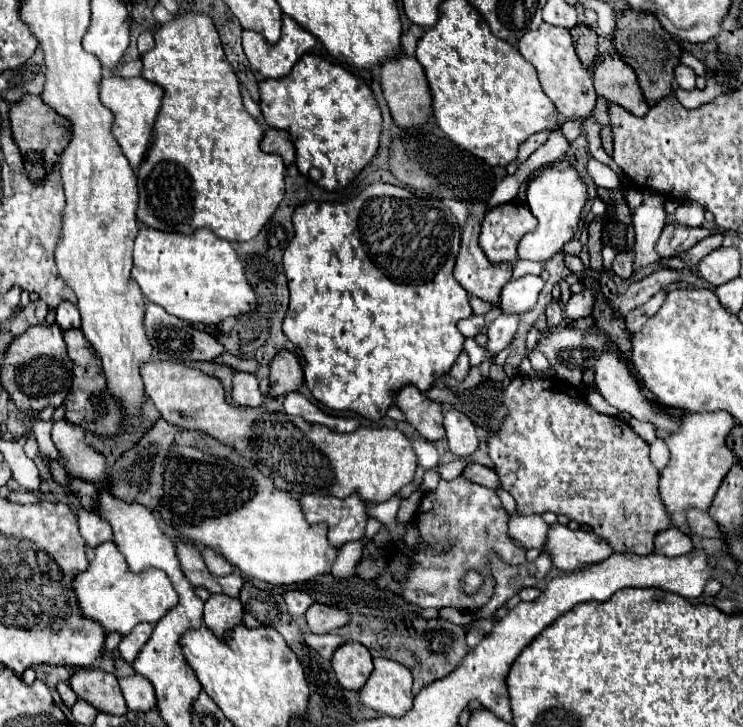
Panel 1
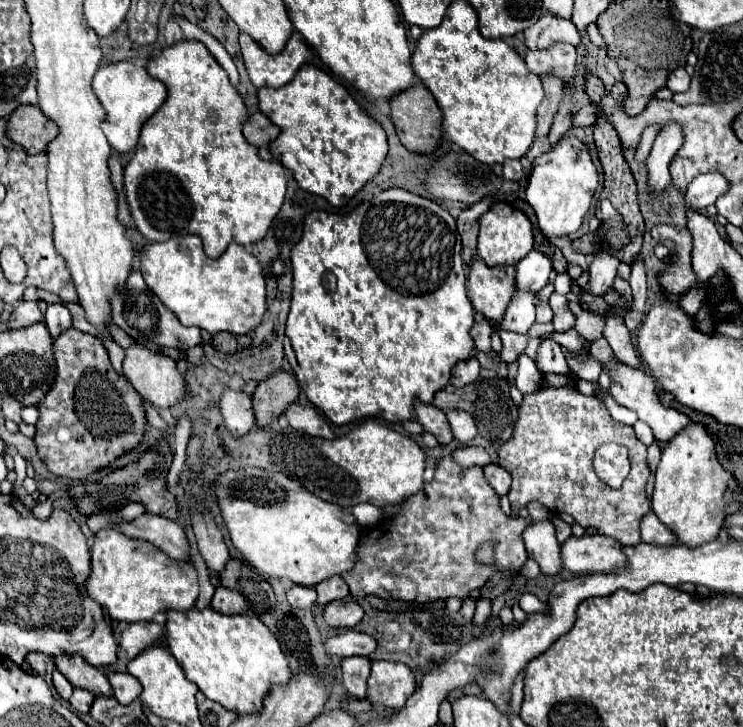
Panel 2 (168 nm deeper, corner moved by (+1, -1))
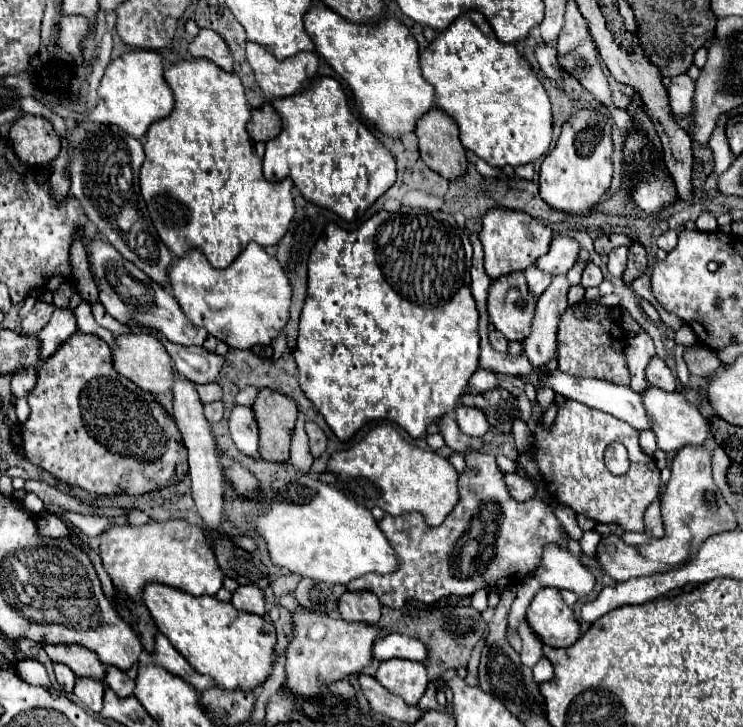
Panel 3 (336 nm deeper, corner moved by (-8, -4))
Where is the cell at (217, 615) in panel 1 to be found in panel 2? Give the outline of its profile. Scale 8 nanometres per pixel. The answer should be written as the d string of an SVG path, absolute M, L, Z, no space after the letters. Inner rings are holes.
M217 587L211 601L211 609L223 615L241 615L247 611L247 603L245 597L241 597L239 593L233 593L225 587Z

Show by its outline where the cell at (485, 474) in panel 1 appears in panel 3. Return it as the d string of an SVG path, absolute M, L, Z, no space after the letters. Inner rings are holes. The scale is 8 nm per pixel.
M506 474L506 484L508 484L508 488L510 488L510 494L512 494L518 502L532 500L532 498L536 496L536 490L538 490L528 478L524 478L524 476L520 476L520 474Z

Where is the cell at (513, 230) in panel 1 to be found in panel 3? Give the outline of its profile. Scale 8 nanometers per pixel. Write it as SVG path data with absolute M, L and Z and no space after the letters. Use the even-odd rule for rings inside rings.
M492 208L482 218L478 238L484 246L486 274L492 280L496 280L498 276L506 276L506 274L512 274L512 272L518 272L518 270L526 270L542 254L546 254L548 246L552 242L552 230L548 226L544 226L542 222L534 220L532 216L524 214L524 212L506 210L506 208Z

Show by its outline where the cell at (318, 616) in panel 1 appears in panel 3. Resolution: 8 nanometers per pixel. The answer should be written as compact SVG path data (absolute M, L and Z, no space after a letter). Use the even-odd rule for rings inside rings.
M344 592L338 600L340 618L348 622L376 624L380 620L382 604L374 592Z

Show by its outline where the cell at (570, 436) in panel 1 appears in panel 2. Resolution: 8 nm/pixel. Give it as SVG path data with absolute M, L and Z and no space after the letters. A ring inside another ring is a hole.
M541 387L535 393L523 395L523 403L519 405L519 419L515 423L513 437L499 447L497 455L499 455L497 463L503 469L507 469L513 477L513 485L507 497L511 501L511 509L515 515L523 507L527 507L527 503L537 501L555 515L569 513L581 527L595 527L599 533L617 539L621 545L641 543L639 525L645 513L651 511L651 503L645 491L647 479L649 479L647 445L637 439L633 427L615 421L597 397L585 397L575 387ZM605 443L619 443L629 449L631 473L619 489L611 489L609 485L605 485L595 475L595 469L593 469L595 451Z

